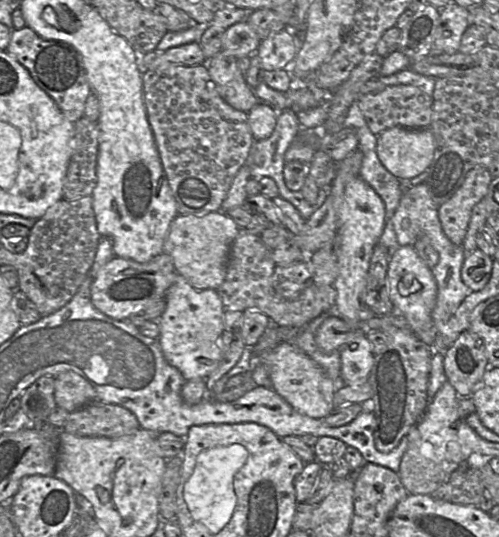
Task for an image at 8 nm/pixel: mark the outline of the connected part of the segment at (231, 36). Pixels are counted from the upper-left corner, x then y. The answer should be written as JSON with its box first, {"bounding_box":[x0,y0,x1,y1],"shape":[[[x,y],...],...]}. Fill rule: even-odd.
{"bounding_box":[222,22,261,59],"shape":[[[240,22],[225,30],[222,51],[240,59],[254,55],[260,43],[261,39],[255,30],[247,22]]]}

